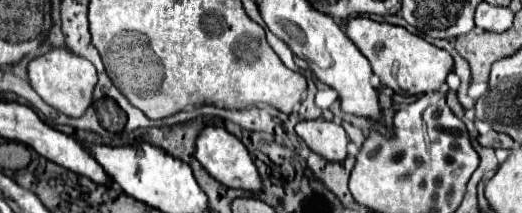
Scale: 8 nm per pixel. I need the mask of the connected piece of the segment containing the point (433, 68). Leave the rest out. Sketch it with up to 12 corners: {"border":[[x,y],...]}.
{"border":[[357,16],[347,35],[395,93],[441,91],[453,57]]}

